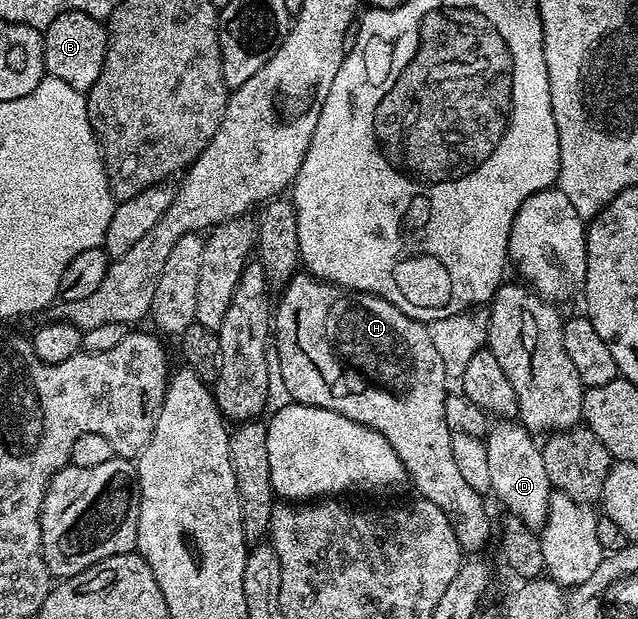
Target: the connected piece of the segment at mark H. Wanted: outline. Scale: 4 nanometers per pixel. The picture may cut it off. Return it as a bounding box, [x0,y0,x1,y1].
[273,273,493,553]

